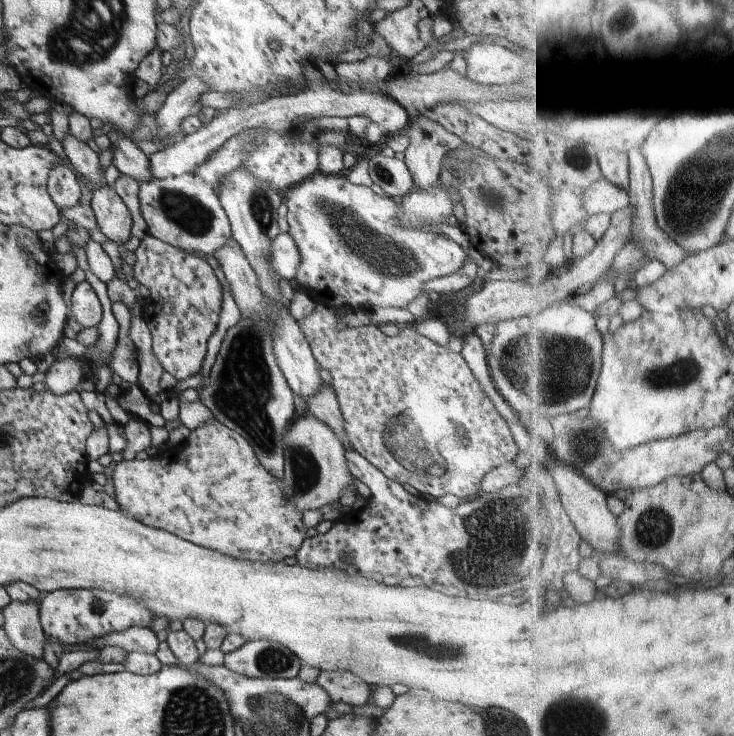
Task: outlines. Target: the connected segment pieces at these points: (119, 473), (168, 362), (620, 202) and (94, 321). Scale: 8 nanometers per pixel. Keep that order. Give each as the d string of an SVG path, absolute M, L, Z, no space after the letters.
M210 418L210 420L205 422L204 426L200 426L199 429L191 430L191 433L188 434L188 438L184 438L184 441L179 444L172 445L170 448L162 451L152 451L152 454L148 458L144 458L144 460L123 460L116 463L112 482L114 482L115 499L119 507L122 510L126 510L128 516L135 518L138 522L143 522L146 526L171 532L184 540L193 542L202 547L217 550L222 554L232 556L232 558L248 559L262 563L268 563L270 560L272 562L289 561L289 559L296 556L298 549L301 547L301 543L307 537L307 528L302 522L302 512L296 508L296 504L292 504L292 502L286 500L286 496L284 496L284 492L282 492L281 480L274 478L274 476L260 464L260 460L256 458L252 446L248 444L248 441L246 441L237 430L229 429L215 418Z
M150 234L133 247L136 261L132 279L150 290L141 320L150 328L154 356L164 371L179 381L186 380L200 371L206 344L216 330L222 308L221 284L202 256L184 252Z
M602 178L602 180L595 182L586 194L586 206L588 206L592 215L602 214L602 212L616 214L622 208L632 204L631 190L622 188L620 184L612 182L610 178Z
M85 280L76 285L71 302L72 317L84 329L102 324L103 308L90 282Z

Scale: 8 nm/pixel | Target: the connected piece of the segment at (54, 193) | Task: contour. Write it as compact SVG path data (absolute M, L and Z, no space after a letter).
M56 165L48 175L47 190L59 210L68 210L80 203L80 185L76 174L67 165Z

